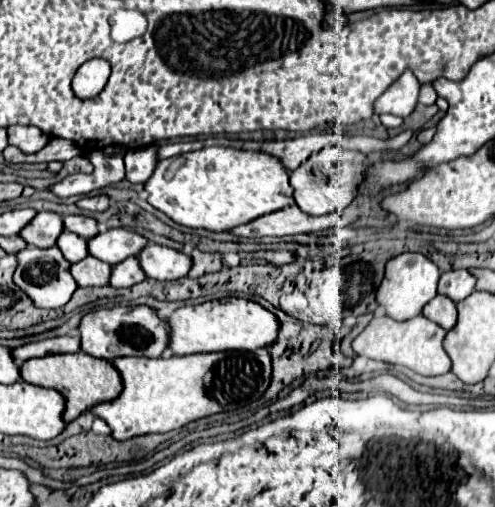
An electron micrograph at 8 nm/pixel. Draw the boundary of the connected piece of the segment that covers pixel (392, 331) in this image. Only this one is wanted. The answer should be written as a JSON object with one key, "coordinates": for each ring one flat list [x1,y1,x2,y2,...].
{"coordinates":[[375,315,369,321,369,325,353,339,351,347,357,355,393,363,393,365,403,365,419,375,443,375,451,371,449,355,443,349,445,333,447,333,445,329,441,329,437,323,429,321,423,315,407,321,395,321,387,315]]}

